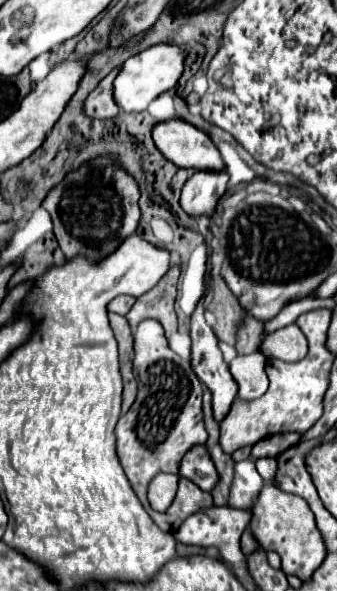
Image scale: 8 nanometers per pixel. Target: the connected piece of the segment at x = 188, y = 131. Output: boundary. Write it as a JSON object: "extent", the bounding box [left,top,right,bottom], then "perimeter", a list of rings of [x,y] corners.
{"extent":[152,121,226,169],"perimeter":[[[164,121],[152,131],[156,147],[178,167],[184,169],[226,169],[214,141],[188,121]]]}

